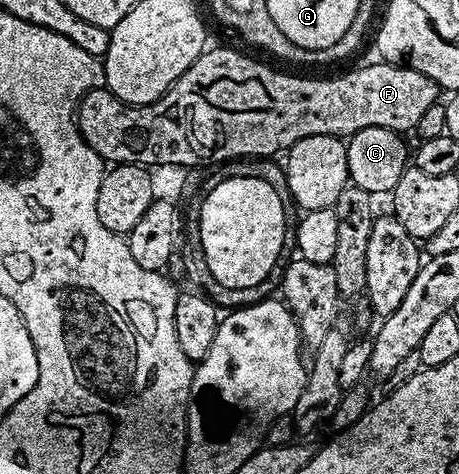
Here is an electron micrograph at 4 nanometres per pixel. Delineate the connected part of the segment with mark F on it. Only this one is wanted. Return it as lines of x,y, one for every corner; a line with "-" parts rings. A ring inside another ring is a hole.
214,48
203,52
160,99
151,104
125,104
110,89
93,88
78,104
76,119
82,140
96,150
103,161
115,164
175,164
194,170
197,164
217,164
239,158
274,158
309,136
349,138
368,126
380,126
399,134
417,129
428,106
439,103
438,83
414,68
377,62
354,68
331,80
313,80
277,72
234,48

